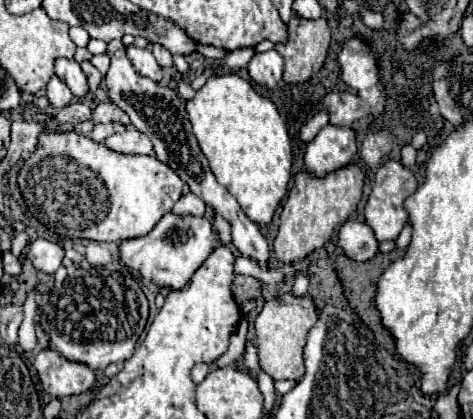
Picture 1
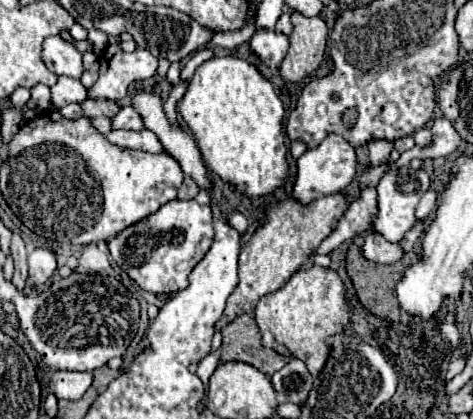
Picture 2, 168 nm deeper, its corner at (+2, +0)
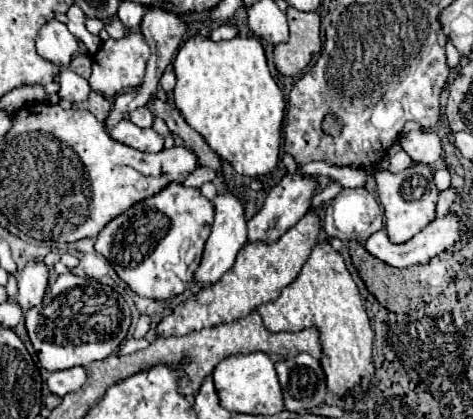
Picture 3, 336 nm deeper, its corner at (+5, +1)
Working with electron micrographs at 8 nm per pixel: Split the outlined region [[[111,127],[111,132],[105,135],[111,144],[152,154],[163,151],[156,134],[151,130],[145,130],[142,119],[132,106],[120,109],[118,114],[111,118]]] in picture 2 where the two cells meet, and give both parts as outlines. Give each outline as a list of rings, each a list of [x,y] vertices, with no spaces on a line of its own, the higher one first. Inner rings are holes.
[[[132,106],[123,107],[118,111],[118,114],[111,118],[111,127],[114,130],[131,130],[139,131],[144,130],[142,119],[139,118],[138,112]]]
[[[114,130],[105,135],[105,138],[121,146],[121,148],[128,148],[133,150],[141,150],[142,152],[151,152],[152,154],[159,154],[163,151],[162,144],[158,141],[156,134],[151,130]]]

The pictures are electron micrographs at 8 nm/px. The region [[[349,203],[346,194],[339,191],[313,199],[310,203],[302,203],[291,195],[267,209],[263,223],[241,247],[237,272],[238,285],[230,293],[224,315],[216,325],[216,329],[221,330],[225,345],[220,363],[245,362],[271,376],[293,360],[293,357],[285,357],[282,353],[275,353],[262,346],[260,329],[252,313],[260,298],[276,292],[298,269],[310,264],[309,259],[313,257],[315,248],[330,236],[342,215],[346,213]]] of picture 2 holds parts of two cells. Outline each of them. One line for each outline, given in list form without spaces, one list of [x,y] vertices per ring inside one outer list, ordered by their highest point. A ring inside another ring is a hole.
[[[339,191],[313,199],[310,203],[302,203],[291,195],[267,209],[263,223],[241,247],[238,285],[230,293],[224,315],[217,322],[216,329],[221,330],[243,314],[252,314],[260,298],[276,292],[298,269],[308,266],[315,248],[330,236],[342,215],[346,213],[349,203],[346,194]]]
[[[251,313],[243,314],[222,327],[221,335],[225,351],[222,353],[220,363],[245,362],[271,376],[293,360],[293,357],[285,357],[282,353],[275,353],[262,346],[260,329]]]

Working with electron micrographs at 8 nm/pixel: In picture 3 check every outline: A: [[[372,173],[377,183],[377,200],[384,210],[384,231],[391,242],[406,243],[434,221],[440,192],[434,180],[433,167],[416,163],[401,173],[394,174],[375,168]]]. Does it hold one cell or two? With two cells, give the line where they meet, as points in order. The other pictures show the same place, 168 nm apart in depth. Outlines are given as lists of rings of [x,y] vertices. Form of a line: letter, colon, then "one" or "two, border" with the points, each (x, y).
A: one

